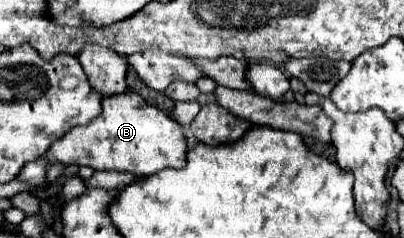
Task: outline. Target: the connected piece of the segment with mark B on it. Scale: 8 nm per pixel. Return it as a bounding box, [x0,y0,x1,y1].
[17,93,187,189]

